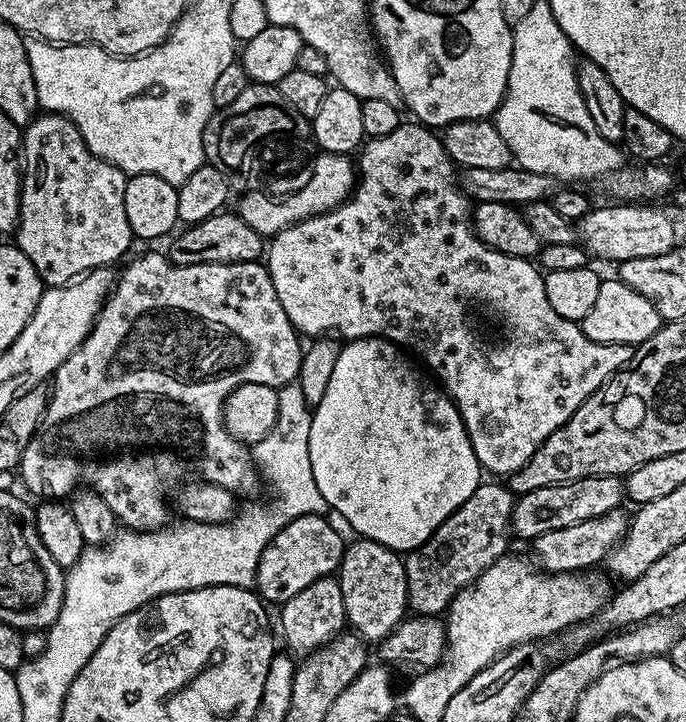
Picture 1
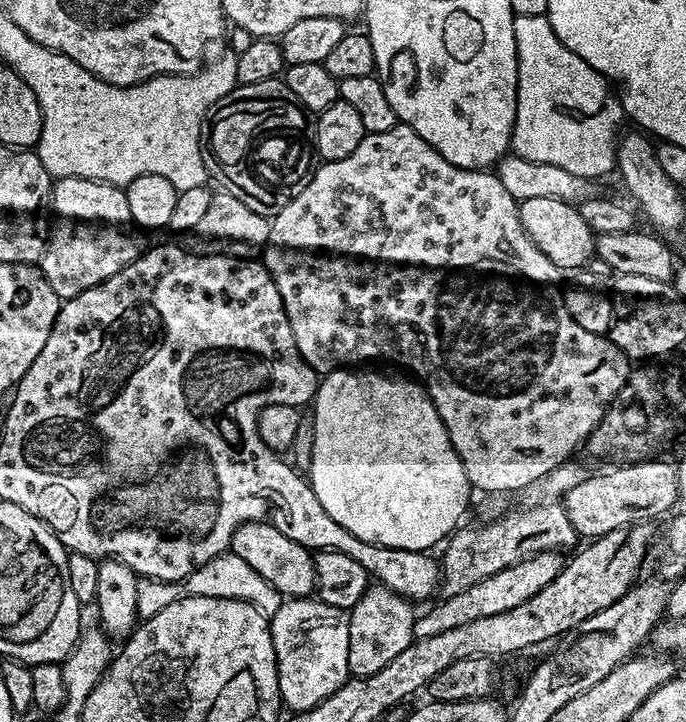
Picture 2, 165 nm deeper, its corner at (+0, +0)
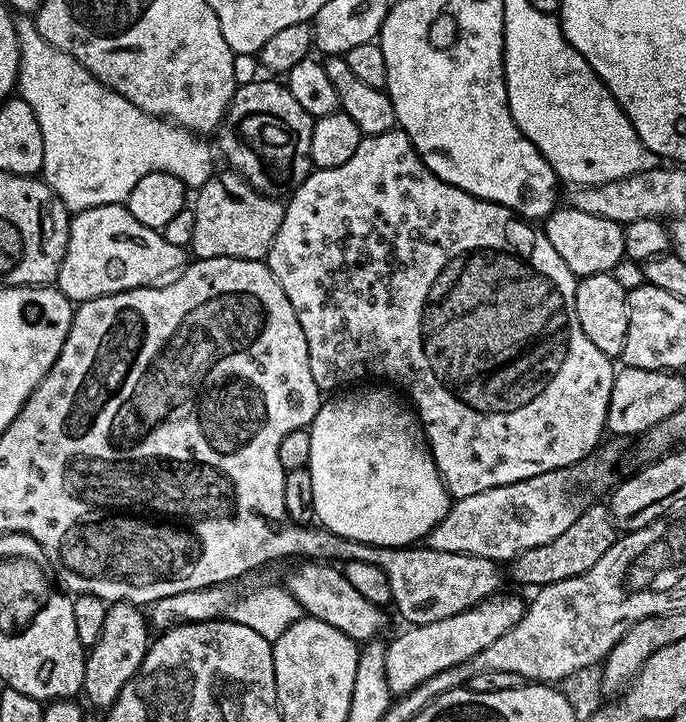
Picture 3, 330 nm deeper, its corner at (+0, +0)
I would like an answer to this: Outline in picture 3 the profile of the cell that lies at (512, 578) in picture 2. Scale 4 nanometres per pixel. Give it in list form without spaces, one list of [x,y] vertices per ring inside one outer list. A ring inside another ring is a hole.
[[[491,595],[472,608],[436,622],[405,627],[401,636],[389,639],[386,650],[386,682],[389,691],[403,694],[414,690],[426,682],[426,678],[434,678],[434,674],[442,674],[442,670],[450,670],[462,662],[473,660],[482,650],[486,650],[486,646],[498,642],[506,630],[519,622],[526,607],[525,601],[520,601],[518,597],[504,595]]]

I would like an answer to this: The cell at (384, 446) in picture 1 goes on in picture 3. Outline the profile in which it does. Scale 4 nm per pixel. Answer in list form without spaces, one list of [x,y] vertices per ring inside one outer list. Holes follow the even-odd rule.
[[[380,386],[384,388],[360,388],[357,392],[344,392],[341,391],[339,394],[341,396],[336,396],[333,400],[325,399],[320,405],[318,414],[312,419],[310,425],[310,458],[308,459],[308,473],[310,474],[310,482],[314,482],[314,510],[316,511],[316,516],[318,517],[319,523],[327,527],[329,532],[334,533],[336,536],[345,536],[348,540],[357,540],[358,542],[367,543],[374,542],[378,548],[399,548],[402,542],[420,542],[425,539],[427,533],[434,530],[434,526],[438,526],[438,522],[442,522],[443,516],[447,514],[450,507],[450,497],[447,490],[444,488],[442,478],[438,474],[438,466],[434,462],[432,457],[432,451],[428,449],[428,439],[424,437],[424,429],[420,427],[420,417],[416,415],[415,411],[410,410],[407,403],[400,404],[400,400],[391,392],[393,389],[388,386]]]

